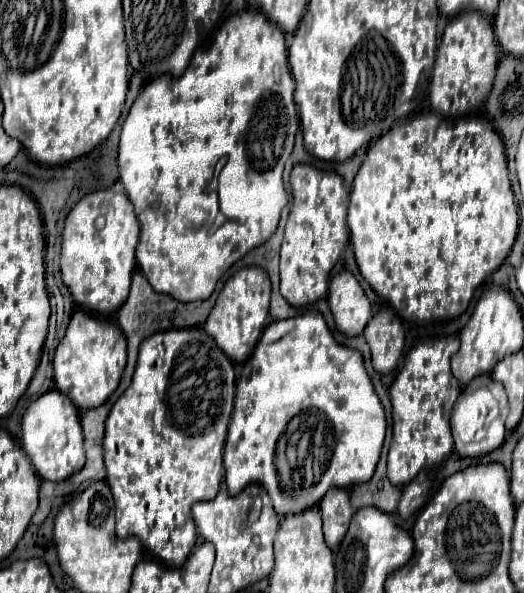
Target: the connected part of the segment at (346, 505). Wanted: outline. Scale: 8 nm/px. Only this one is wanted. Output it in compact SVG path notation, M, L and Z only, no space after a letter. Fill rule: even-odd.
M332 488L320 502L322 512L322 532L330 550L336 550L348 532L354 508L350 506L350 496L346 490Z

